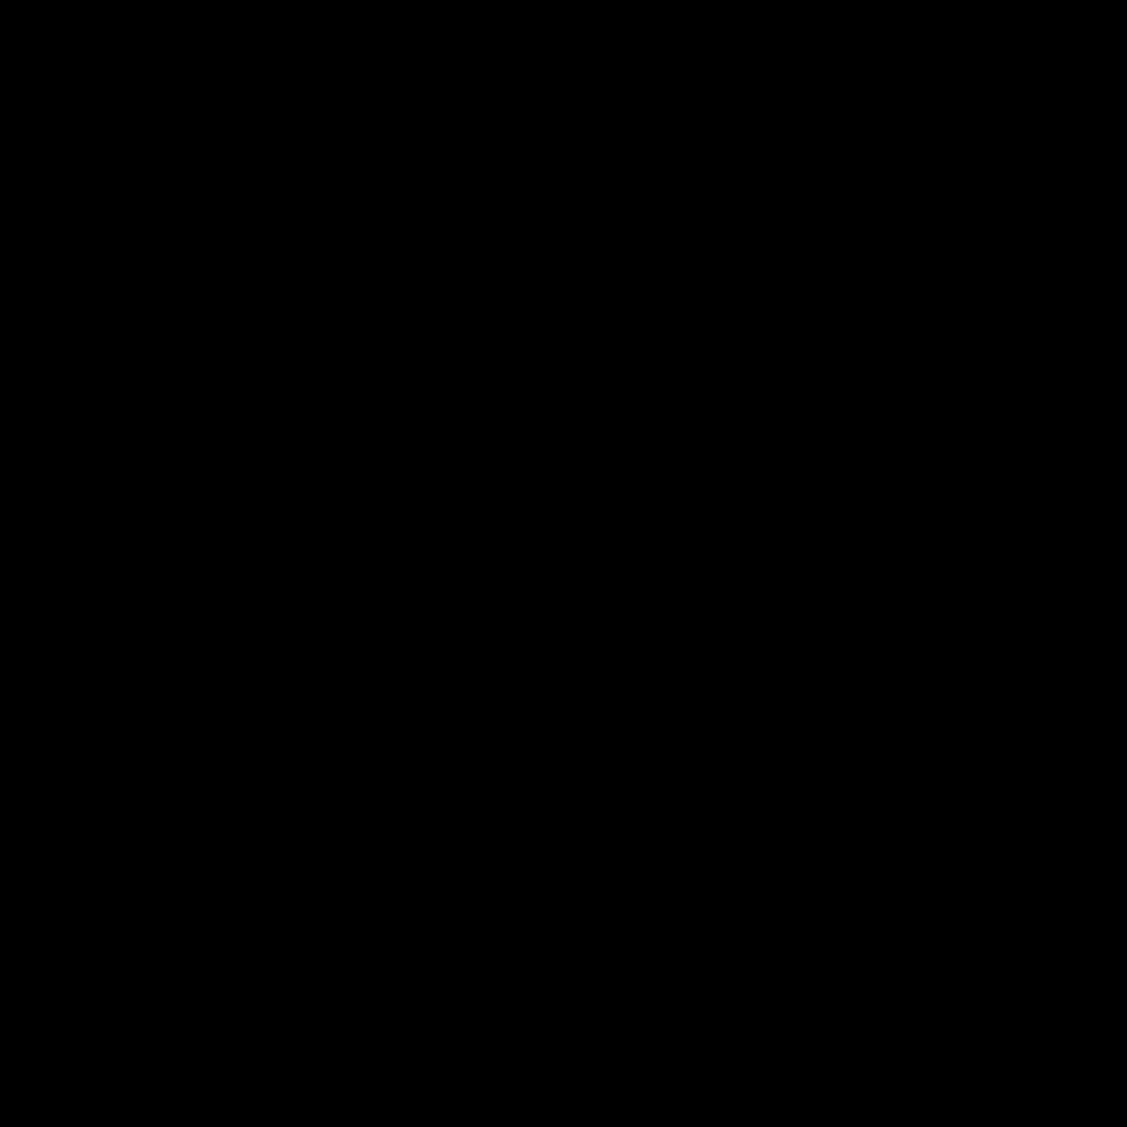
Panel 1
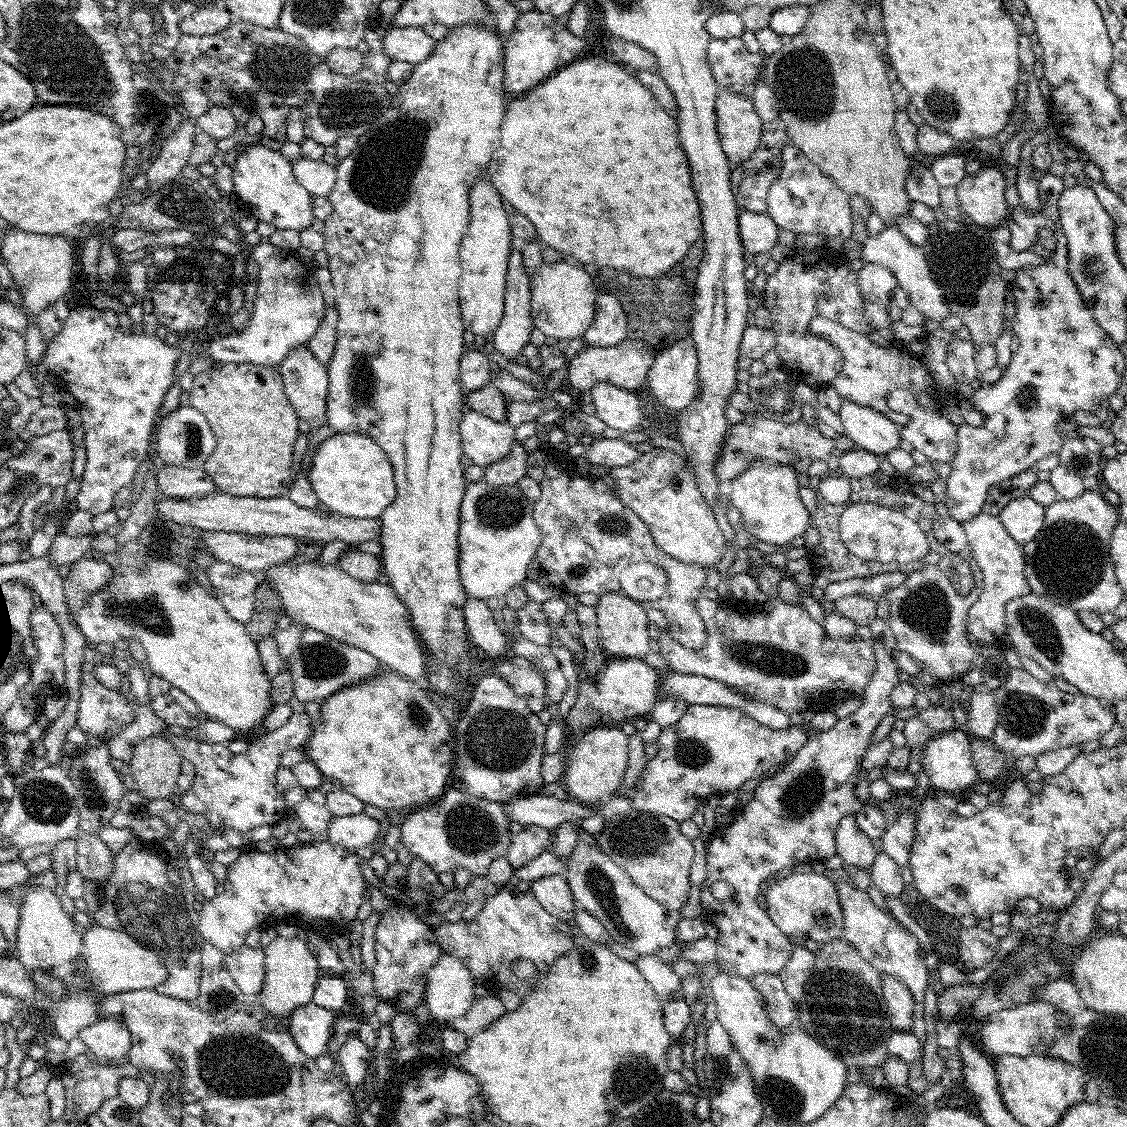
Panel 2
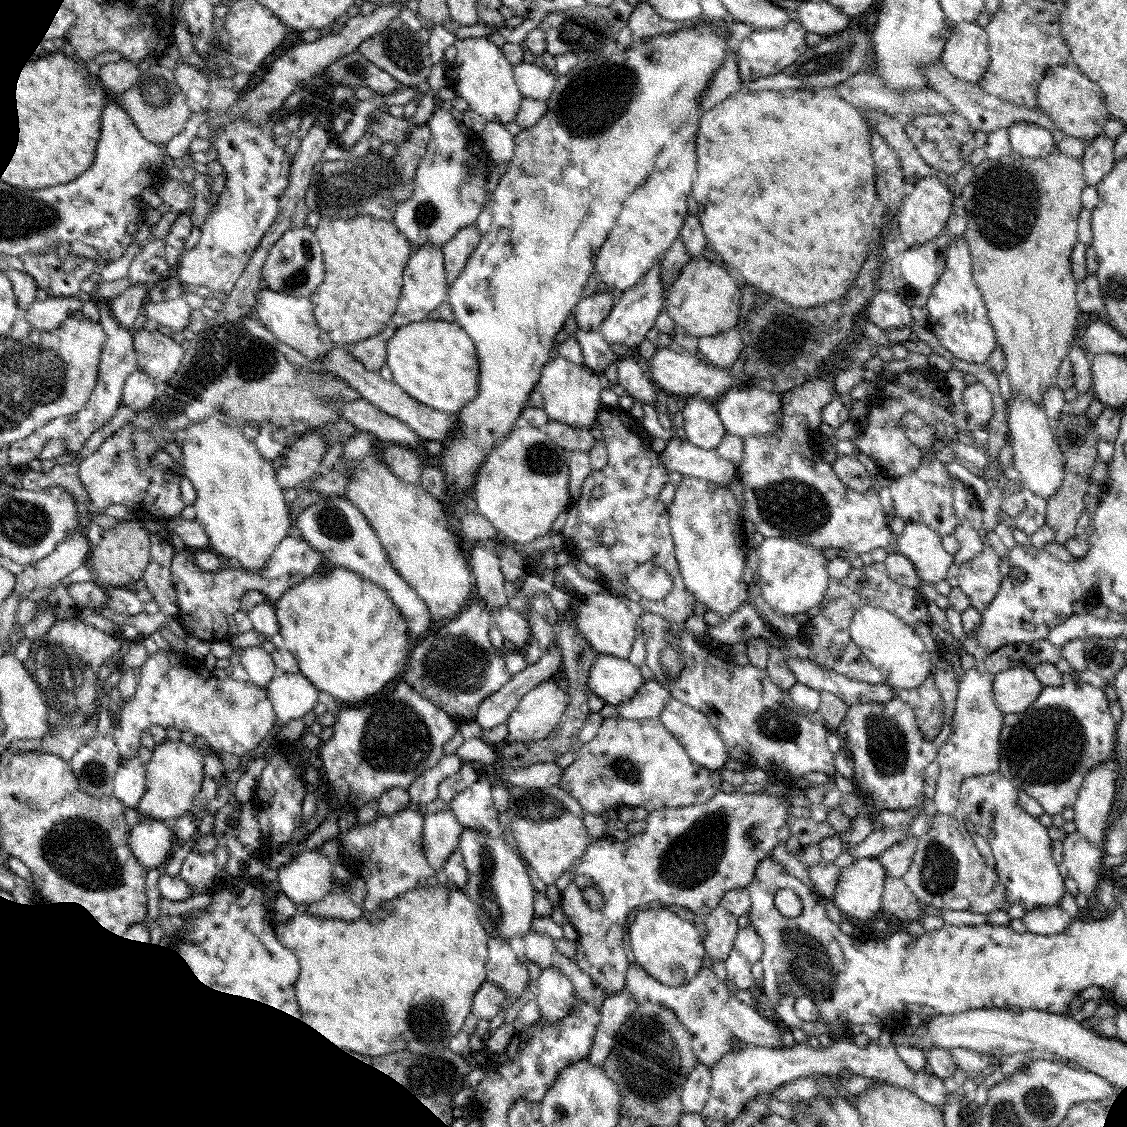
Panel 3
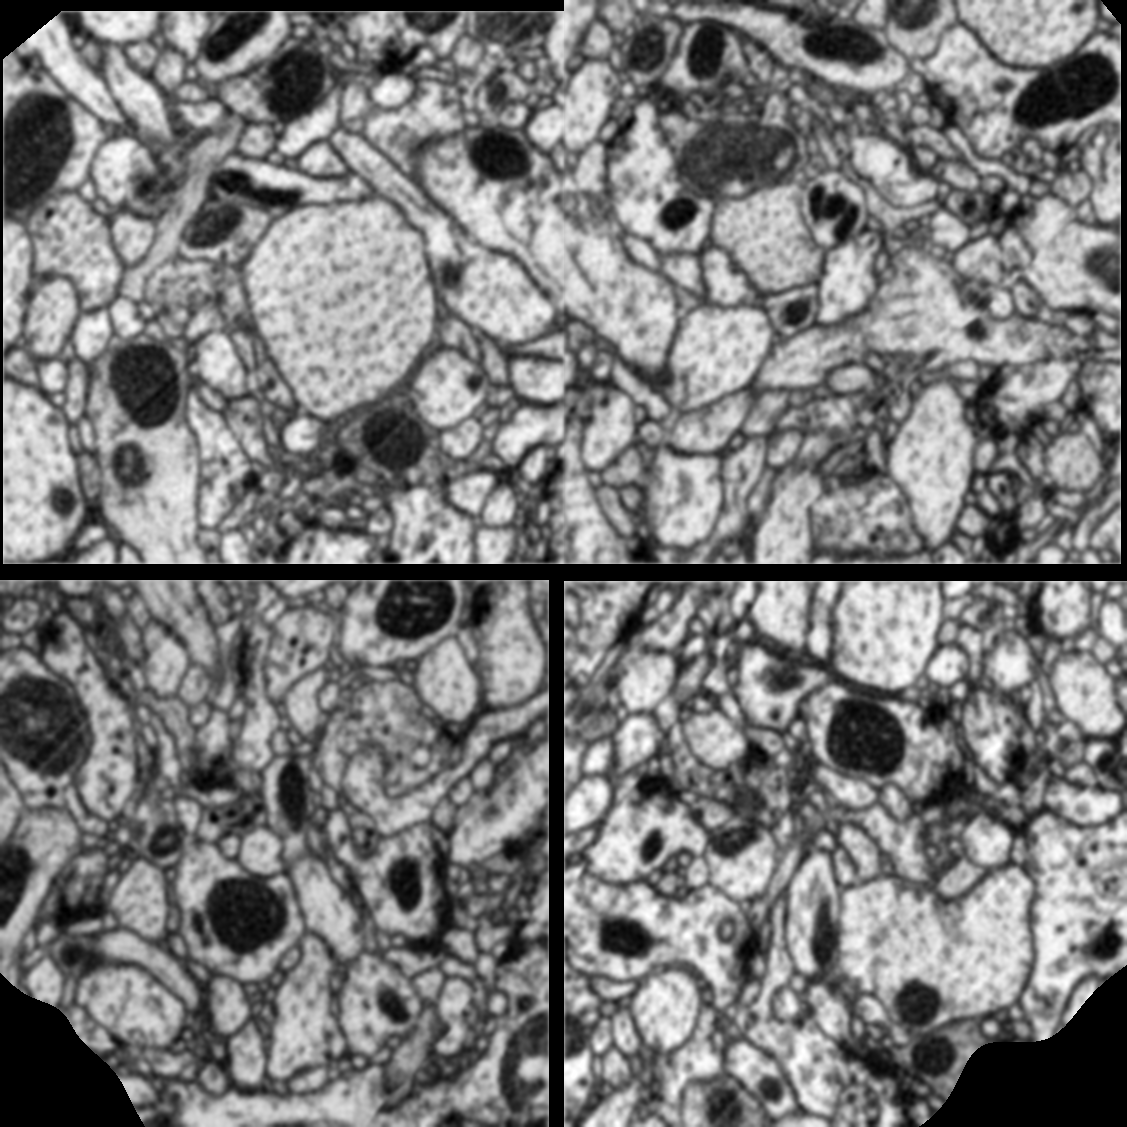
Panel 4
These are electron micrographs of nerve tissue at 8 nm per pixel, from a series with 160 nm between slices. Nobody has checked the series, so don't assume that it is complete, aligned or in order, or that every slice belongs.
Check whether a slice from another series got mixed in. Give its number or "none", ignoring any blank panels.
none

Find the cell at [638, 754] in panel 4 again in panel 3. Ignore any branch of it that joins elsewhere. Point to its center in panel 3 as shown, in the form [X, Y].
[617, 682]

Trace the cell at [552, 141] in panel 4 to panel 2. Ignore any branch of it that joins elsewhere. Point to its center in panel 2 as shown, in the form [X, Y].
[320, 178]

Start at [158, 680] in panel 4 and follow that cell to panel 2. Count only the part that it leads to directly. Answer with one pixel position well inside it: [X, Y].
[890, 248]

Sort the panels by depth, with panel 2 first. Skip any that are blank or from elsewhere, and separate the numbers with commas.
2, 3, 4

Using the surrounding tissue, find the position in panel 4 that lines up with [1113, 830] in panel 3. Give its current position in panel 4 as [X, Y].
[209, 1013]

